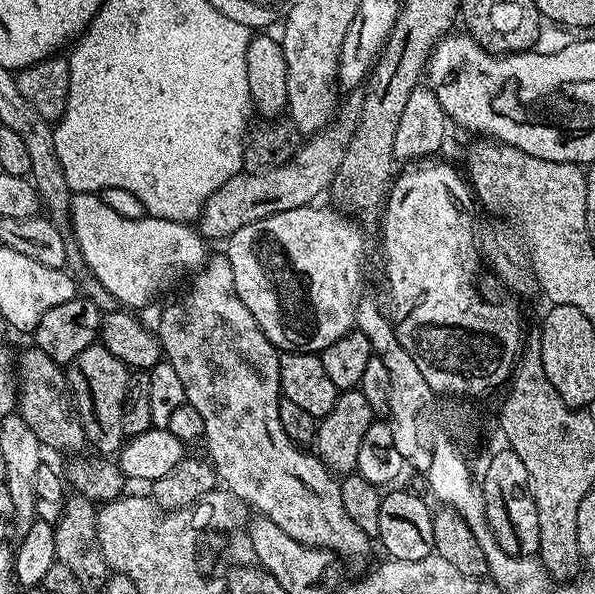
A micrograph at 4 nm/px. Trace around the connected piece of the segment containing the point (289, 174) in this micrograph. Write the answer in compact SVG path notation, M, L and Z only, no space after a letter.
M363 93L349 94L352 95L345 102L343 99L339 103L335 118L324 129L311 135L289 162L278 168L264 170L261 174L236 174L230 180L226 180L226 184L222 184L218 192L211 194L198 219L200 235L205 240L226 240L234 232L238 232L238 228L254 224L254 220L262 220L266 216L274 216L290 208L313 205L317 201L316 197L331 187L338 172L338 164L342 164L342 156L346 156L350 136L354 136L358 116L362 114Z

